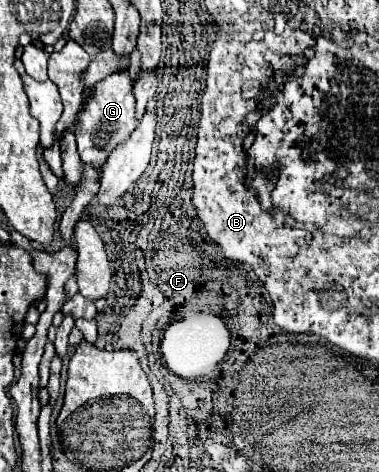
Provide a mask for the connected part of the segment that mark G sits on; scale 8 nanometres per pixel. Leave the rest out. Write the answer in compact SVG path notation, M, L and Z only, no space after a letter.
M110 74L106 80L98 82L76 126L76 142L78 142L78 152L82 162L100 170L106 158L110 156L110 152L120 142L124 142L138 126L138 120L134 114L136 112L134 112L132 80L128 74Z

